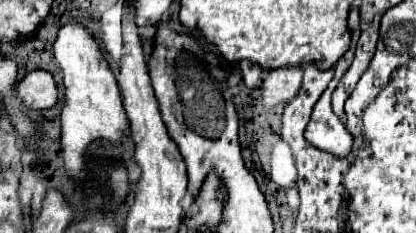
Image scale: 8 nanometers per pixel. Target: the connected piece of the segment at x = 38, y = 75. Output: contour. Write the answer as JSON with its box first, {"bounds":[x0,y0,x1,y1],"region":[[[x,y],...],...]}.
{"bounds":[19,69,59,109],"region":[[[35,69],[19,81],[19,97],[25,105],[33,109],[49,109],[55,107],[59,99],[59,89],[49,71]]]}

